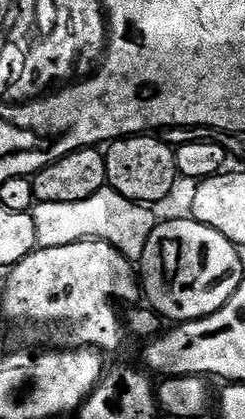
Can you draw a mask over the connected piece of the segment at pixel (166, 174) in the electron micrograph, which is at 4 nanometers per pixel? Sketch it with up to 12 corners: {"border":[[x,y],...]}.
{"border":[[151,133],[106,148],[107,186],[156,205],[180,178],[175,147]]}

